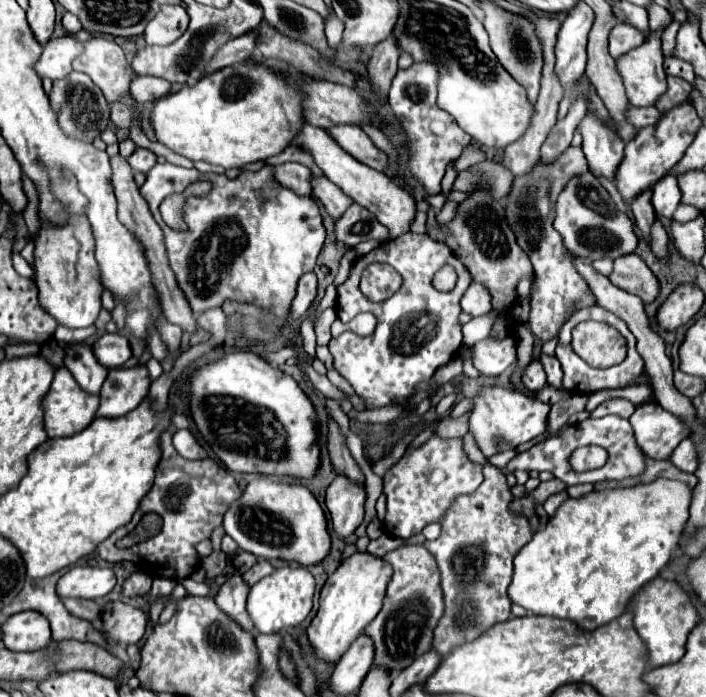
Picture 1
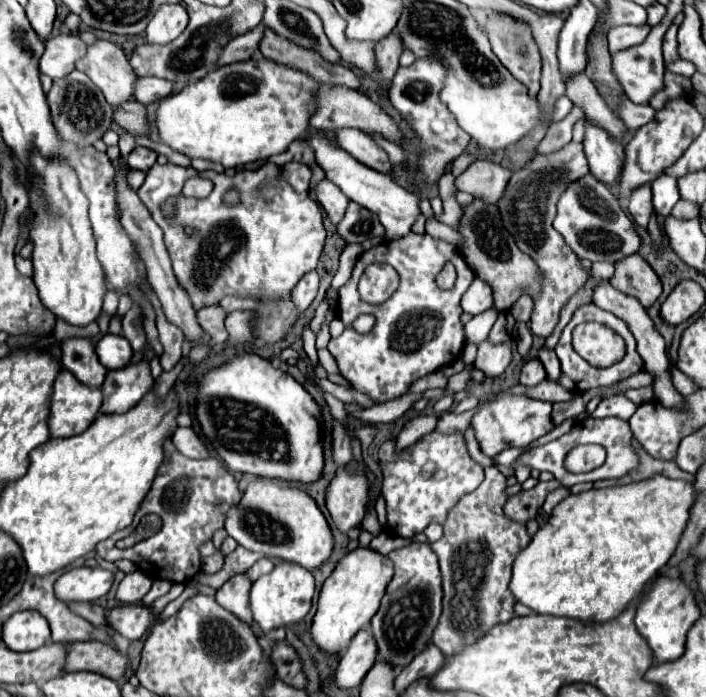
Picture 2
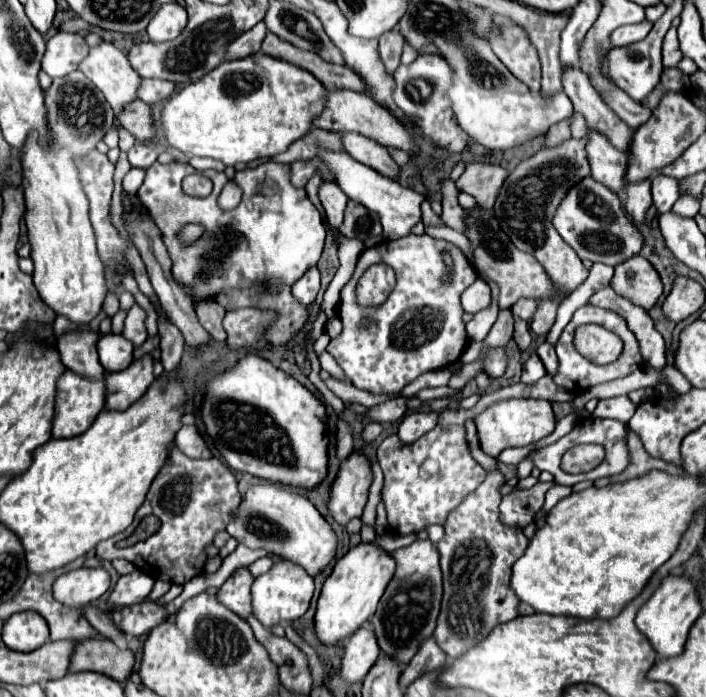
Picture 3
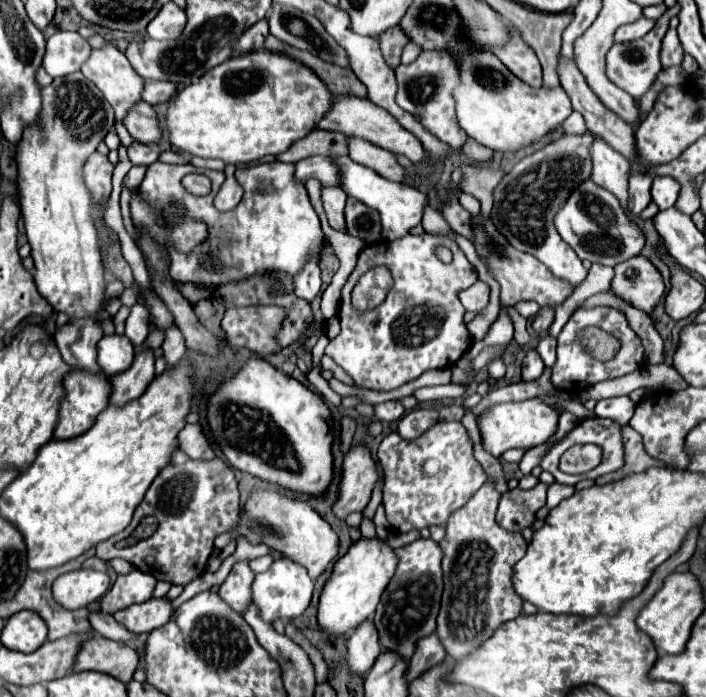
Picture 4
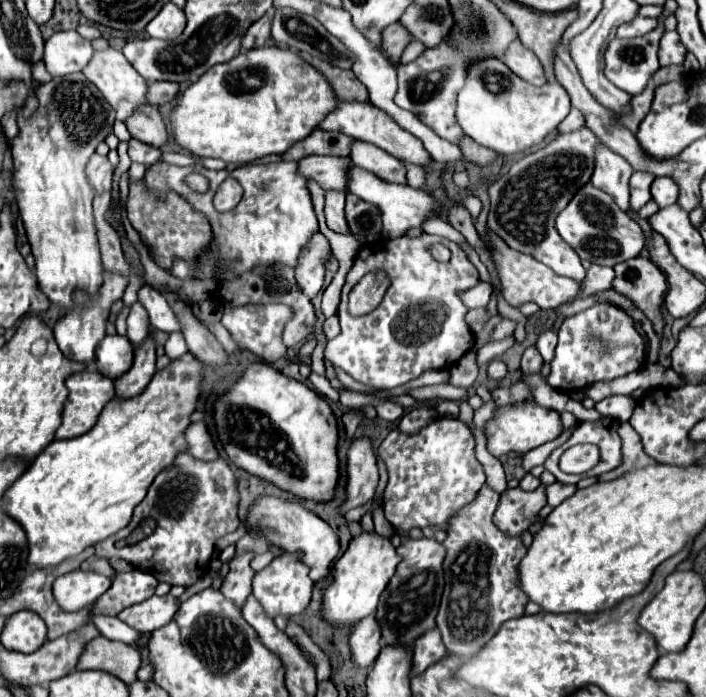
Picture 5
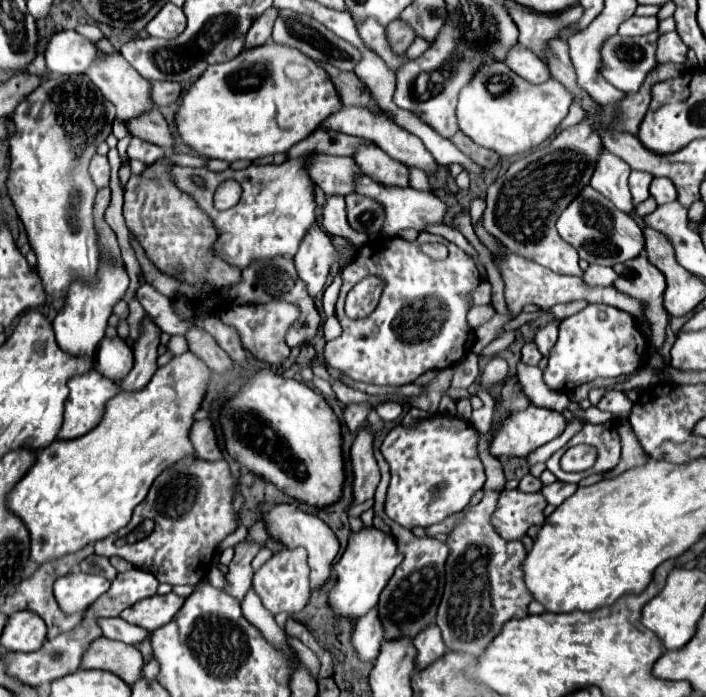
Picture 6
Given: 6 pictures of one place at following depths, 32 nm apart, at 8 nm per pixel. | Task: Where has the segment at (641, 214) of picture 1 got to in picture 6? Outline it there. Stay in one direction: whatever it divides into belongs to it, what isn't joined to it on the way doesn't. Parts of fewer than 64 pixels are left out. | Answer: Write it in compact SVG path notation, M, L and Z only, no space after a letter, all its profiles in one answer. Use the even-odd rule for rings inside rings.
M632 170L632 172L630 172L628 186L630 186L630 192L632 192L634 204L644 202L644 200L650 196L650 192L648 192L650 182L652 182L650 172L640 172L640 170Z

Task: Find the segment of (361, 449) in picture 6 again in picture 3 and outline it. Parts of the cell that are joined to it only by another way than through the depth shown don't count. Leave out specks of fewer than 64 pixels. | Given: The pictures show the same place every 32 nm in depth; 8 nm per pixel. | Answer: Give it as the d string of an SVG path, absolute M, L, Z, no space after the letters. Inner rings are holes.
M354 450L352 456L342 462L338 478L332 486L332 498L328 508L338 524L346 526L350 518L362 516L372 480L374 474L370 458L362 450Z

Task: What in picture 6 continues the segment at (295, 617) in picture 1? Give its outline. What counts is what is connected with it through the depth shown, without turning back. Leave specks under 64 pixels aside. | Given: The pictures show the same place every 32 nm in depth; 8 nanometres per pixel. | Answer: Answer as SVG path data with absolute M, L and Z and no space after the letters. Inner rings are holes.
M282 548L280 552L272 554L270 560L266 560L256 572L254 572L254 588L258 592L258 596L262 598L262 604L272 612L288 612L288 614L296 614L300 612L308 598L310 598L310 582L308 582L308 564L306 564L306 550L304 548Z

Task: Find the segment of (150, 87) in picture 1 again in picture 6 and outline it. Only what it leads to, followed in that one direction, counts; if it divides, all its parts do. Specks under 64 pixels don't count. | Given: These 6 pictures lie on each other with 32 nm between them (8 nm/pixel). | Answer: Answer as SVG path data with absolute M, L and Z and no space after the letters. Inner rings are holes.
M154 82L152 84L152 100L158 106L168 106L180 98L182 86L178 82Z

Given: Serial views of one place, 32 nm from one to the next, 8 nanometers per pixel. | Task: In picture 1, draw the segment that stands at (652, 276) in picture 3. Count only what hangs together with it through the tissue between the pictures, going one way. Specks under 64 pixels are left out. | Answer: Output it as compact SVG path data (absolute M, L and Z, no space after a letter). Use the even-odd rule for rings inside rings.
M638 254L614 260L614 272L610 274L610 282L622 288L624 292L638 296L644 304L654 302L656 296L660 294L658 278L652 274L652 270Z

